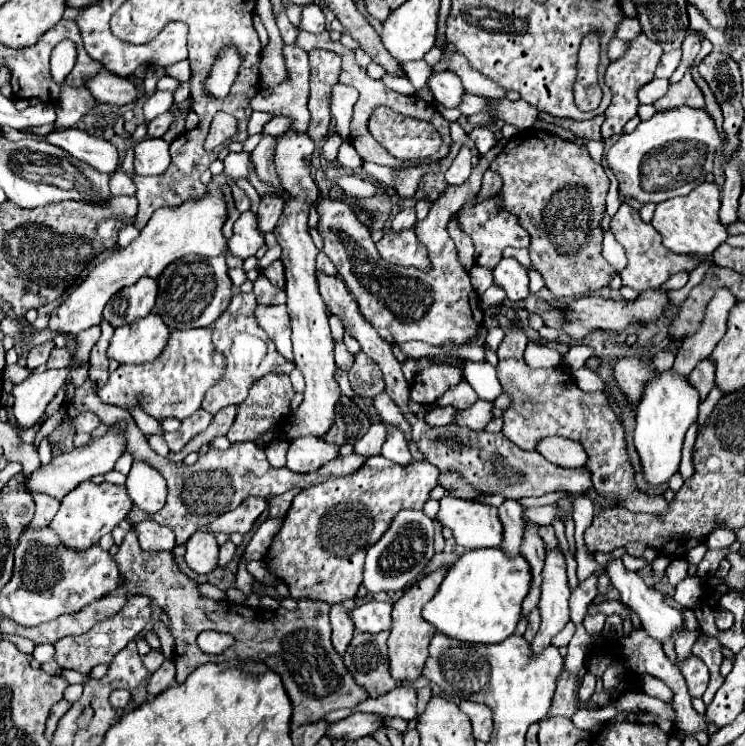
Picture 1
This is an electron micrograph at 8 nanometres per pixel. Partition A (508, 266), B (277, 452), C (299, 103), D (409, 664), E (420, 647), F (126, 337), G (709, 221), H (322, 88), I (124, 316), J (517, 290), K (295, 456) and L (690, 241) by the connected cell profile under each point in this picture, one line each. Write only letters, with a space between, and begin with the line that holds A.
A J
B
C
D E
F
G L
H
I
K

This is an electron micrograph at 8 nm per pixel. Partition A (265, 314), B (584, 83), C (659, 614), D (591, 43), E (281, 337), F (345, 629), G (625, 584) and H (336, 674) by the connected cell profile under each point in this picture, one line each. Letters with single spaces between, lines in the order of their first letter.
A E
B D
C G
F
H

